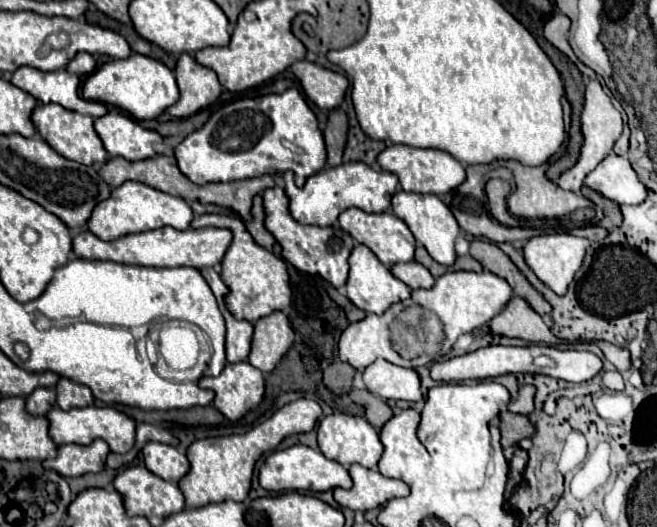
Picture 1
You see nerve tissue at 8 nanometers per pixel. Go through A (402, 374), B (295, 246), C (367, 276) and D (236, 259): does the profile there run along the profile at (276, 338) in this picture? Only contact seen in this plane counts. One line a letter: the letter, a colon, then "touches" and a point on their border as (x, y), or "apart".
A: apart
B: apart
C: apart
D: touches (268, 314)

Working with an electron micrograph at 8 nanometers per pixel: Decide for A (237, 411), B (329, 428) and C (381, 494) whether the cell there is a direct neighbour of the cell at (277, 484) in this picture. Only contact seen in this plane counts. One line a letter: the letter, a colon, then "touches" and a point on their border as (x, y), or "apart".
A: apart
B: touches (331, 459)
C: touches (351, 480)

